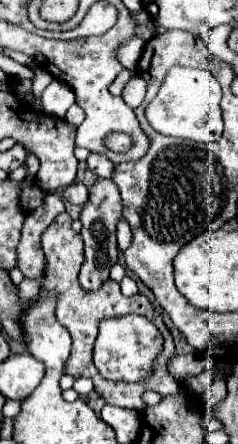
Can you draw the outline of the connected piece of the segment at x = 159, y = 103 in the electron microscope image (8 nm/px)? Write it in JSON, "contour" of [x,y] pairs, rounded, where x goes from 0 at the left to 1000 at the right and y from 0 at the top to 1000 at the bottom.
{"contour":[[[735,149],[702,162],[660,216],[609,243],[609,261],[626,270],[626,284],[693,306],[794,311],[853,324],[887,324],[929,311],[920,225],[920,185],[895,167],[836,153]]]}

